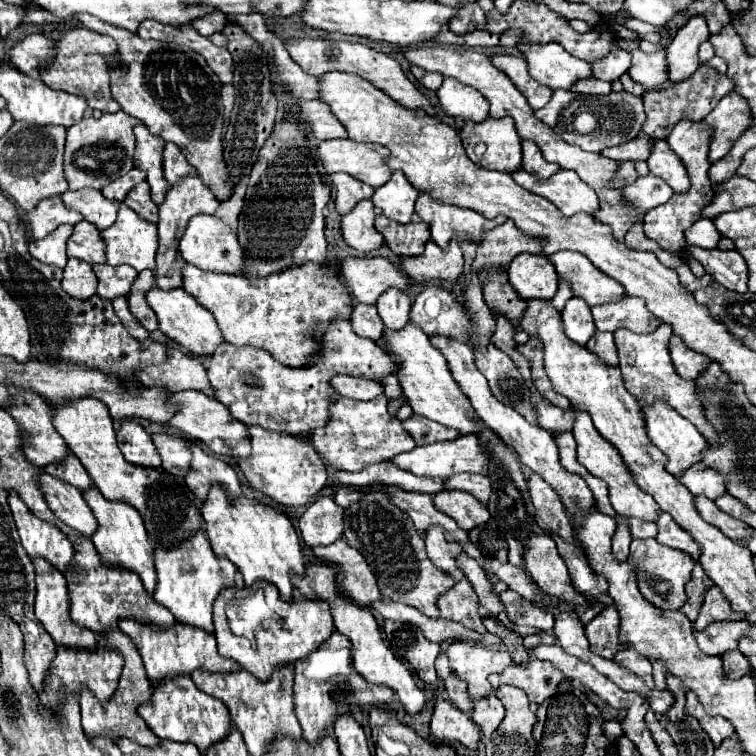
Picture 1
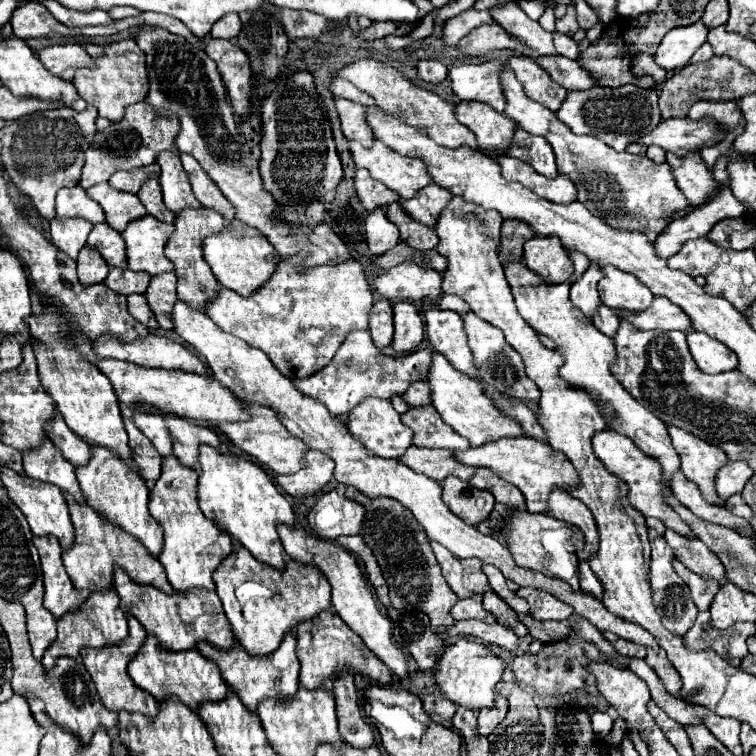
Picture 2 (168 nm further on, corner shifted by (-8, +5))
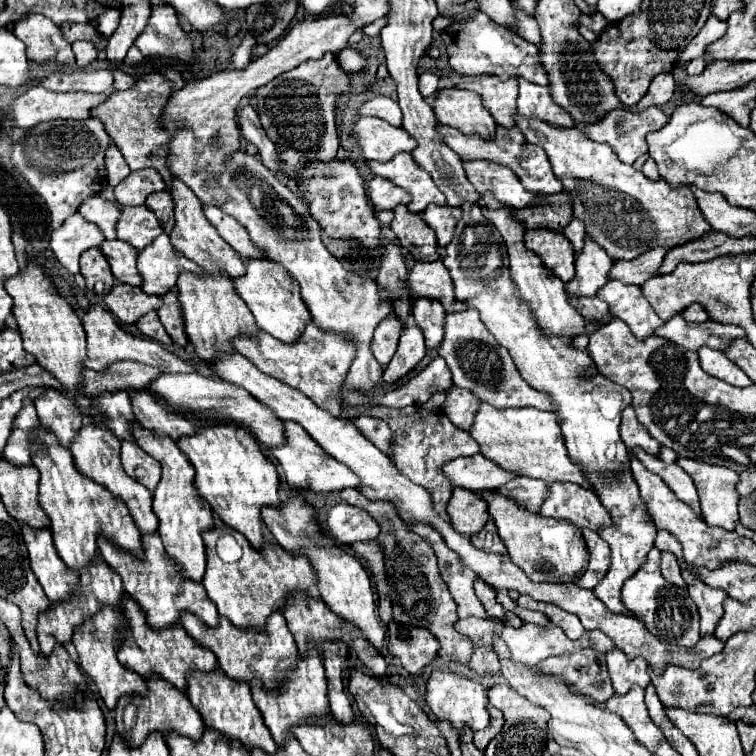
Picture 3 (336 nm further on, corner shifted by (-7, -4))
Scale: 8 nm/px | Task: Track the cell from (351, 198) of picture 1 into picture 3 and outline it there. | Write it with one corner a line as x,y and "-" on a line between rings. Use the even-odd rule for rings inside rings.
375,176
369,184
369,198
377,210
393,210
399,204
409,204
411,194
387,178

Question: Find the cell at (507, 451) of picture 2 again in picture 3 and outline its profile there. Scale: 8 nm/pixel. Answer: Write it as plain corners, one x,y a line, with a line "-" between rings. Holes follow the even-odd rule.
555,482
549,486
549,498
541,508
541,516
567,520
577,528
601,530
611,524
607,508
603,508
599,496
577,484

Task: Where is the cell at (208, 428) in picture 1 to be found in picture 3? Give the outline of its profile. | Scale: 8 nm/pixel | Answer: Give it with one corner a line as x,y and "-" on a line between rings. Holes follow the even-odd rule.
285,422
285,434
287,434
287,444
281,448
271,448
271,454
279,460
291,488
305,492
333,492
333,490
361,486
361,480
345,464
339,464
335,458
323,452
323,448
307,432
303,432
299,424

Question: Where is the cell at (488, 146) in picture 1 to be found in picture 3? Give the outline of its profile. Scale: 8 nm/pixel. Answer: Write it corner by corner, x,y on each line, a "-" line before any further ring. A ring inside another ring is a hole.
443,88
435,94
433,112
443,126
461,130
463,134
481,134
493,138
497,122
483,106
481,96
469,90

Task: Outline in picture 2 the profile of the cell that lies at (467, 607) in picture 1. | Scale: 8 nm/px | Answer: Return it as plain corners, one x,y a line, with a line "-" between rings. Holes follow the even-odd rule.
482,593
480,595
472,595
466,599
458,599
458,603
452,607
452,617
454,619
480,619
480,621
496,621
492,613
488,613
482,605

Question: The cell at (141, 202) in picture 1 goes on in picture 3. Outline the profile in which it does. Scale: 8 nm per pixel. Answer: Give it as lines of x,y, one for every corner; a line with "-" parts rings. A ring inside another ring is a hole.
161,190
161,192
153,192
149,198
147,198
147,204
145,204
149,210
155,212
155,216
159,218
159,222
163,224
163,230
167,234
171,234
171,228
175,226
175,216
173,216
173,198
167,190

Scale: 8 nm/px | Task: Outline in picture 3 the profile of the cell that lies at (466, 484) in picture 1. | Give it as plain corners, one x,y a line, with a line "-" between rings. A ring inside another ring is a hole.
517,476
503,488
499,488
501,494
515,498
519,504
523,504
529,512
539,512
541,504
549,496
549,484
543,480
533,480
527,476

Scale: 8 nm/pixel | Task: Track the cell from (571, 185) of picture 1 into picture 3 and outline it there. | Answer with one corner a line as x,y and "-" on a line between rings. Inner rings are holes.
465,160
463,168
479,194
491,192
501,204
513,208
525,208
531,202
537,202
537,196
527,192
519,178
501,164
487,160

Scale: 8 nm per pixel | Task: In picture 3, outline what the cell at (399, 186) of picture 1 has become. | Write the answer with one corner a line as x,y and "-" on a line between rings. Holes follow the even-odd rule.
435,204
431,208
427,208
427,212
423,212
423,220
435,230
439,246
445,248
451,242
455,226
457,226
461,214
463,214
461,208
451,208
451,206
439,208

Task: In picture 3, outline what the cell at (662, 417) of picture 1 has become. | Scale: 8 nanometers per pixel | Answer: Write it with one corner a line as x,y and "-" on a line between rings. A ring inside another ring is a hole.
679,458
677,464
691,476
691,480
695,482
697,494
699,494
699,502
701,502
701,516
709,526
717,526
723,530
733,532
735,526
739,524
739,514
737,514
737,502
739,502
739,494
735,490
737,482
739,482
739,474
733,470
727,470
723,466
709,466
705,462
697,462
697,460
687,460
687,458

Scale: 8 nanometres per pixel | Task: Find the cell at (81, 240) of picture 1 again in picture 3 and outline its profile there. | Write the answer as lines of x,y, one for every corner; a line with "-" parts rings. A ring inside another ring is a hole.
105,240
101,244
103,254
107,256
113,276
123,282
123,284
131,284
131,286
141,286
143,278
137,270
137,250
121,240

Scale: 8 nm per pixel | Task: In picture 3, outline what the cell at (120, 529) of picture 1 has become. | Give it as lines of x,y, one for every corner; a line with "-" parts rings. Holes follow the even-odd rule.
83,424
77,432
77,436
73,438
73,442
69,444
69,450
73,452
73,458
75,458
75,464
77,464
79,472
89,476
97,484
109,488
121,500
125,500
125,504
127,504
131,516
135,518
135,524
139,526
141,534
155,532
159,524
157,524
157,516
151,508
151,500
153,500
151,496
153,494
123,470
121,458
119,458
119,448
121,448
121,442
113,436
113,432
109,428
99,426
99,424

